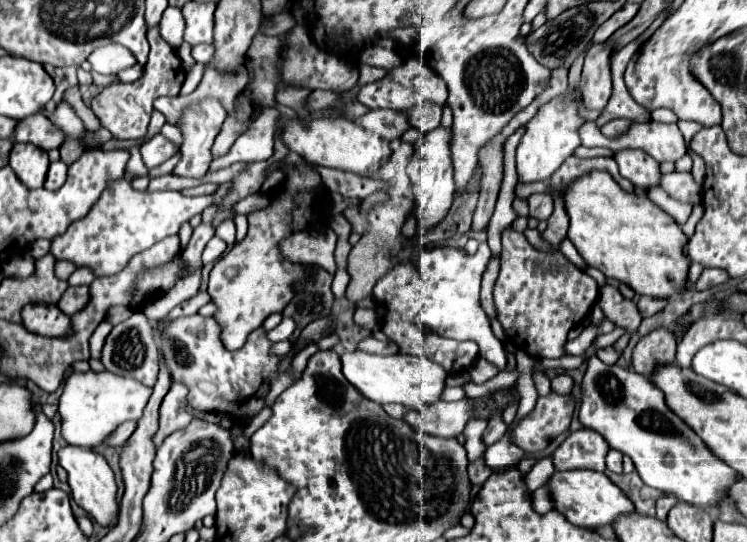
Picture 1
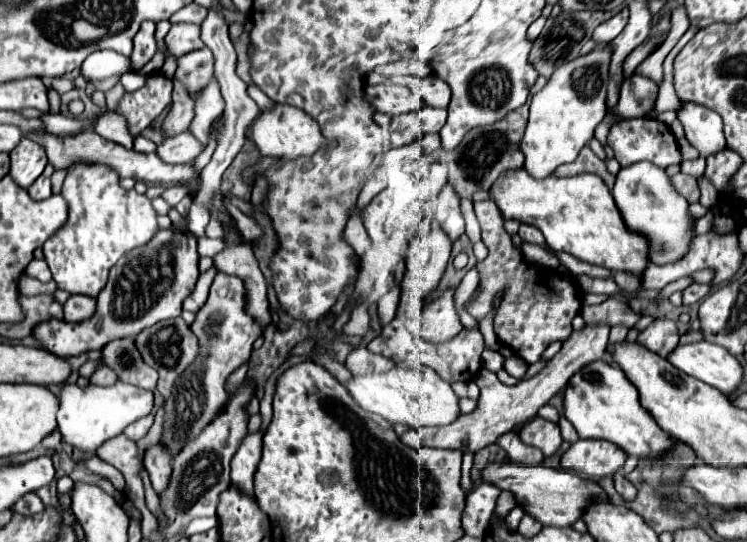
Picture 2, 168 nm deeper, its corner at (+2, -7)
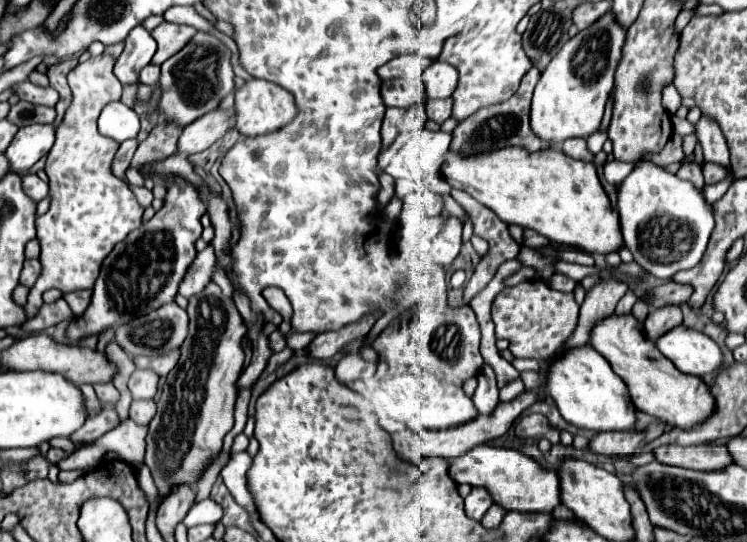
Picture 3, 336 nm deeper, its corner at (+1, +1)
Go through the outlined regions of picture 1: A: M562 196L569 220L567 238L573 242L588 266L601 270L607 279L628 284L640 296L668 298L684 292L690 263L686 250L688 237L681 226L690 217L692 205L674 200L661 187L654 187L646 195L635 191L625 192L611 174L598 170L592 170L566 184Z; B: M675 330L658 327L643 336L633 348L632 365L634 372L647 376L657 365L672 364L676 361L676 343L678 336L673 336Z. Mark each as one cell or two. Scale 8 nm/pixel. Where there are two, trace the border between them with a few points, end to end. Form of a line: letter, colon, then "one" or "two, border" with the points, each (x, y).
A: two, border (645, 195), (663, 210), (680, 227)
B: one

